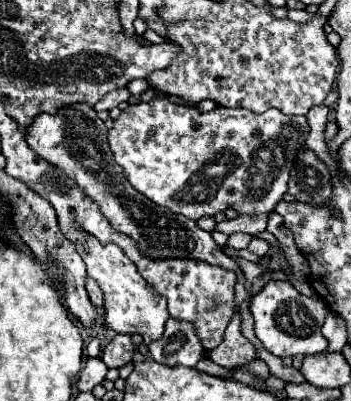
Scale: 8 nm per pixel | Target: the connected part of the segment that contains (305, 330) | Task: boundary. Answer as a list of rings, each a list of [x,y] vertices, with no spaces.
[[[267,280],[263,290],[251,302],[255,336],[261,340],[265,350],[281,358],[297,354],[319,354],[327,350],[327,338],[321,334],[327,312],[327,304],[319,296],[303,296],[289,282],[281,280]]]

